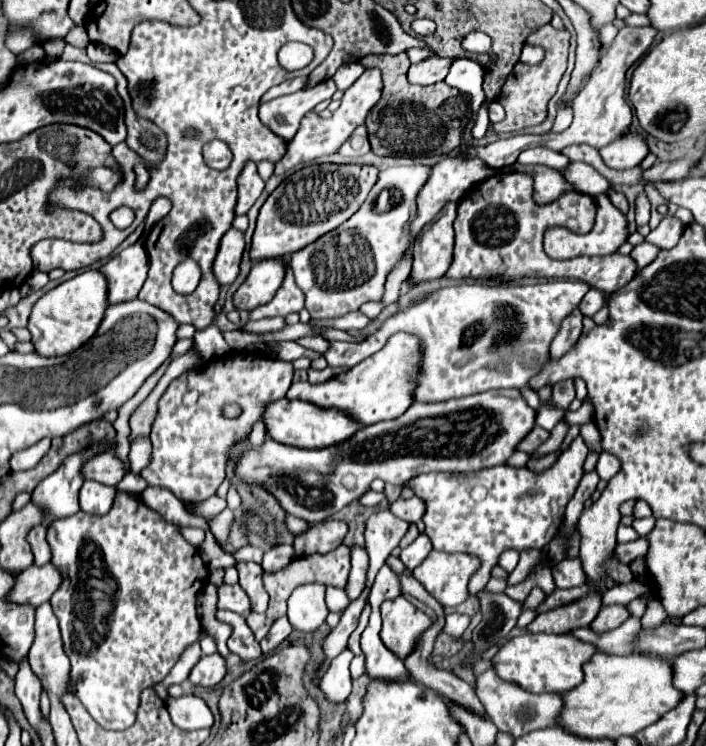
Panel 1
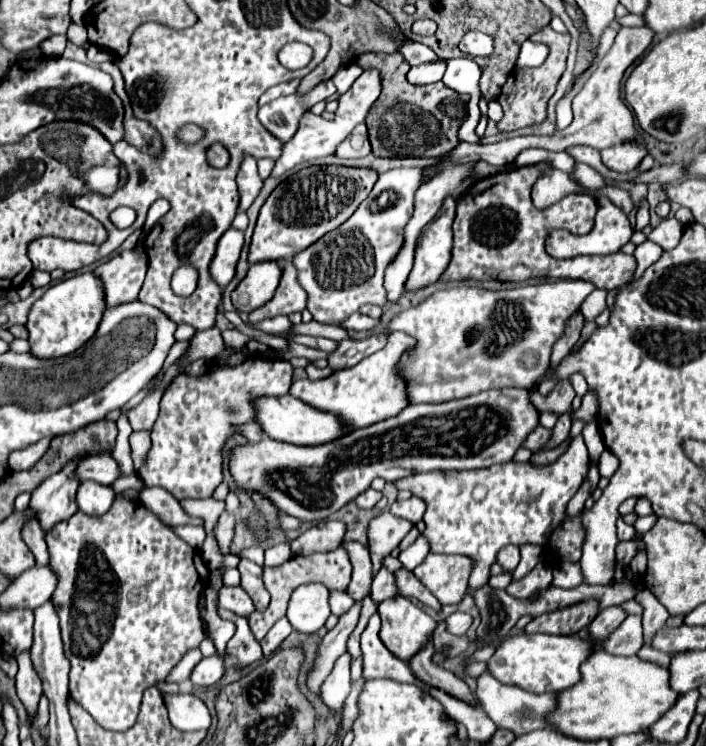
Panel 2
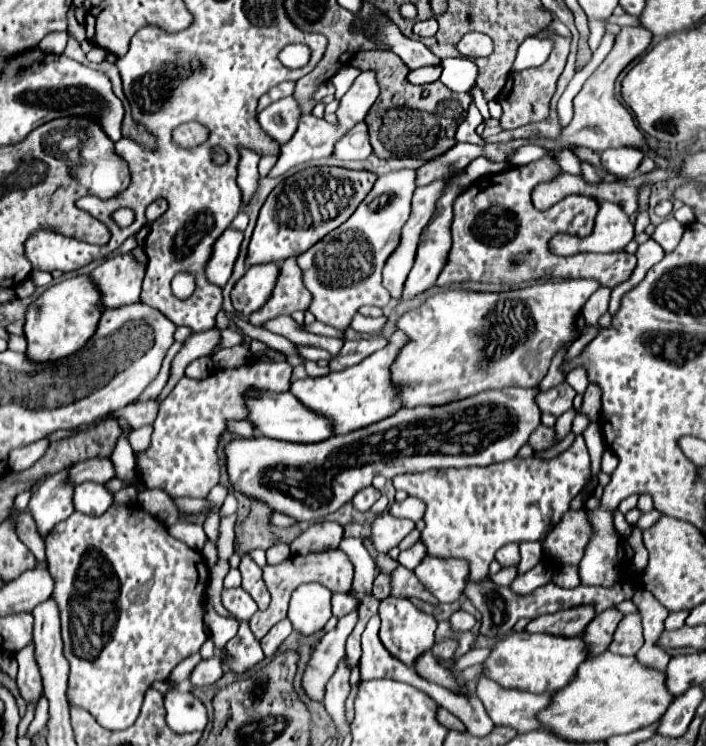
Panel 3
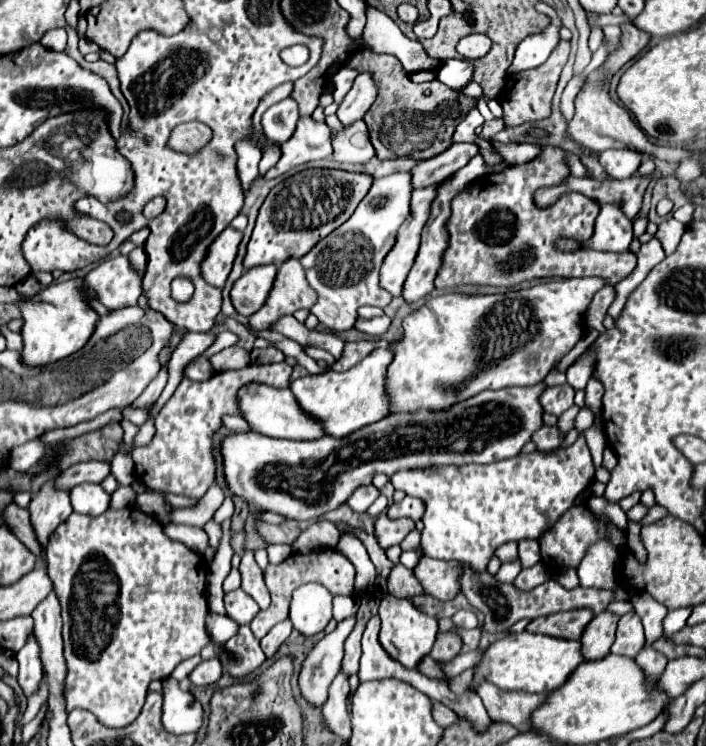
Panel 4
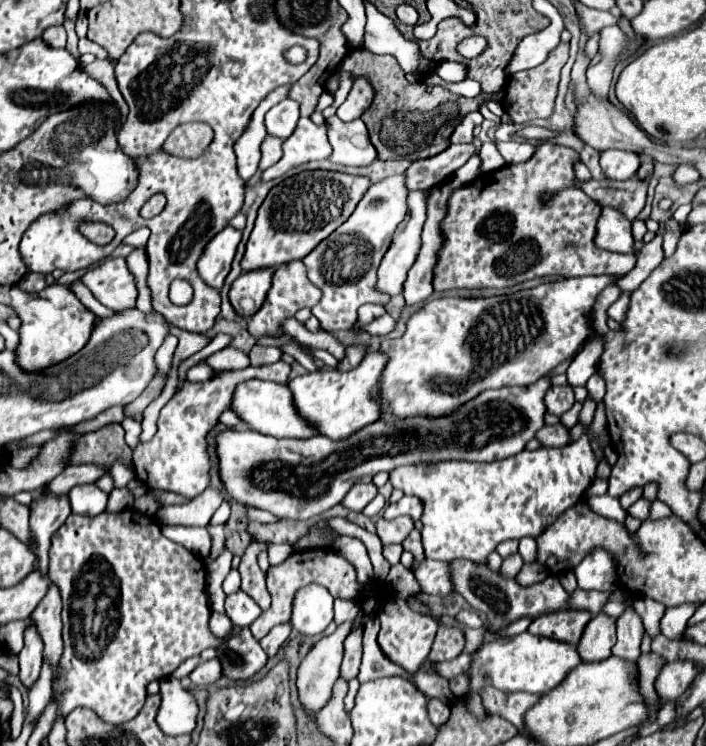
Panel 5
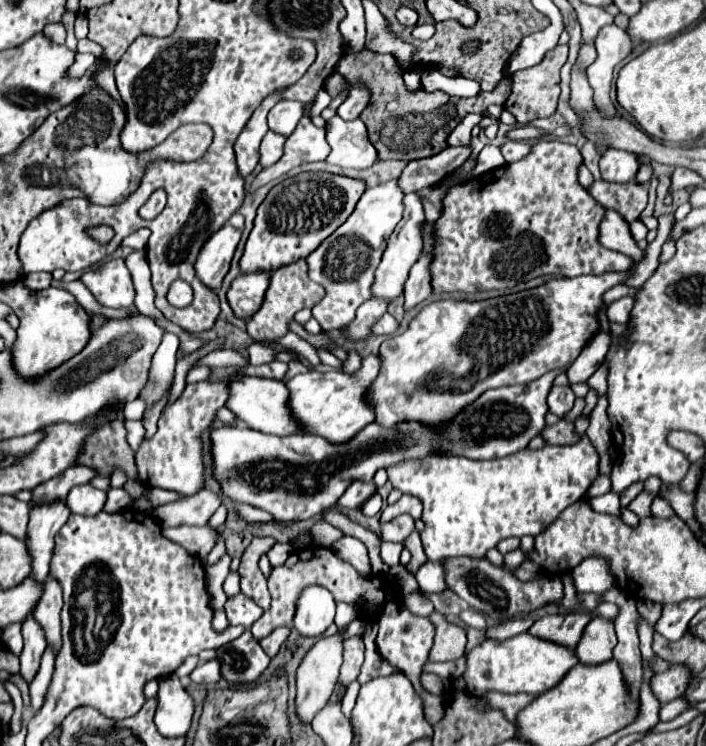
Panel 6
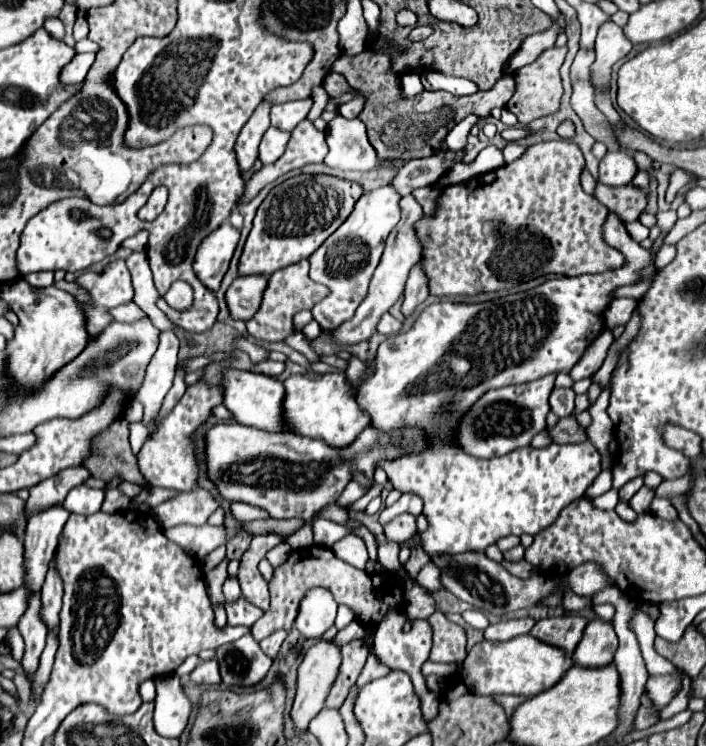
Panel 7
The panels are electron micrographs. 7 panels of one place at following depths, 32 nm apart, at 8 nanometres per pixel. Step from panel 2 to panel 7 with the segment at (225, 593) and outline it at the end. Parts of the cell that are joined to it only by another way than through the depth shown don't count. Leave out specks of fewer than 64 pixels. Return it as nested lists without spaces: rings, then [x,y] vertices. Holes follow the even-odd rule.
[[[240,598],[238,602],[226,604],[226,614],[228,624],[254,624],[262,616],[262,610],[254,604],[246,604],[246,600]]]

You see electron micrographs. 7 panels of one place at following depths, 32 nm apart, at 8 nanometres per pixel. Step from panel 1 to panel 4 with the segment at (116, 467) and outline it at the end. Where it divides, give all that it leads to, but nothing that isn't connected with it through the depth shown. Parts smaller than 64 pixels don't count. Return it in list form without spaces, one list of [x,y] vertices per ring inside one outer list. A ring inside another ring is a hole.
[[[88,462],[88,464],[76,464],[66,468],[66,472],[62,472],[56,478],[56,488],[58,490],[70,490],[78,484],[84,482],[100,482],[110,474],[110,464],[100,464],[100,462]]]

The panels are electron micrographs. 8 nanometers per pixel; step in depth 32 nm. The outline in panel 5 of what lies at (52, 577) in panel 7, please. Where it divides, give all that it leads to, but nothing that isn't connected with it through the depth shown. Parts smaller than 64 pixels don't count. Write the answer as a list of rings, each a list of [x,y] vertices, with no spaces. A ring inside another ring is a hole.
[[[50,582],[46,596],[40,600],[36,610],[32,612],[32,620],[40,628],[40,636],[44,640],[44,656],[50,658],[54,674],[56,674],[56,668],[58,668],[60,652],[62,652],[62,636],[60,636],[62,620],[60,620],[60,610],[62,610],[60,590],[58,590],[58,586],[54,582]]]

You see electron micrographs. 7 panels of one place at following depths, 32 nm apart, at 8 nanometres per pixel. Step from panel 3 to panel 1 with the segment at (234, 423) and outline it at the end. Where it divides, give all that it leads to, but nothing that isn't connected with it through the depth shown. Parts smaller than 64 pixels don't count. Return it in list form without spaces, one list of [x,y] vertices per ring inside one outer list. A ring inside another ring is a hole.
[[[259,420],[252,426],[248,440],[252,446],[261,445],[266,439],[266,436],[266,427],[262,420]]]

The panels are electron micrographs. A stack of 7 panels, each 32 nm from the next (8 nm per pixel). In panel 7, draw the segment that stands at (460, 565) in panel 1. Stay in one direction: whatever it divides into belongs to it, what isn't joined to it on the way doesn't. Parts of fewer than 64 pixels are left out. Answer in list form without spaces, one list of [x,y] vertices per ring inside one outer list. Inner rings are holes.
[[[426,564],[426,566],[420,570],[416,582],[418,582],[420,586],[424,586],[426,590],[436,592],[436,590],[442,588],[442,584],[440,584],[440,570],[438,570],[436,566],[432,566],[432,564]]]

